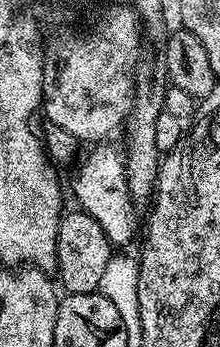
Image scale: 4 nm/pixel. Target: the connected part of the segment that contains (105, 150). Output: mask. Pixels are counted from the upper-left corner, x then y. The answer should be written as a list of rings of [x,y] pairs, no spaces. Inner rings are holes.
[[[100,144],[92,150],[75,167],[76,175],[72,178],[72,194],[76,197],[75,205],[85,210],[98,224],[113,244],[128,242],[136,230],[137,203],[133,202],[132,194],[128,191],[128,177],[124,167],[125,155],[120,154],[112,144]],[[81,165],[81,166],[80,166]],[[80,166],[80,167],[79,167]]]

